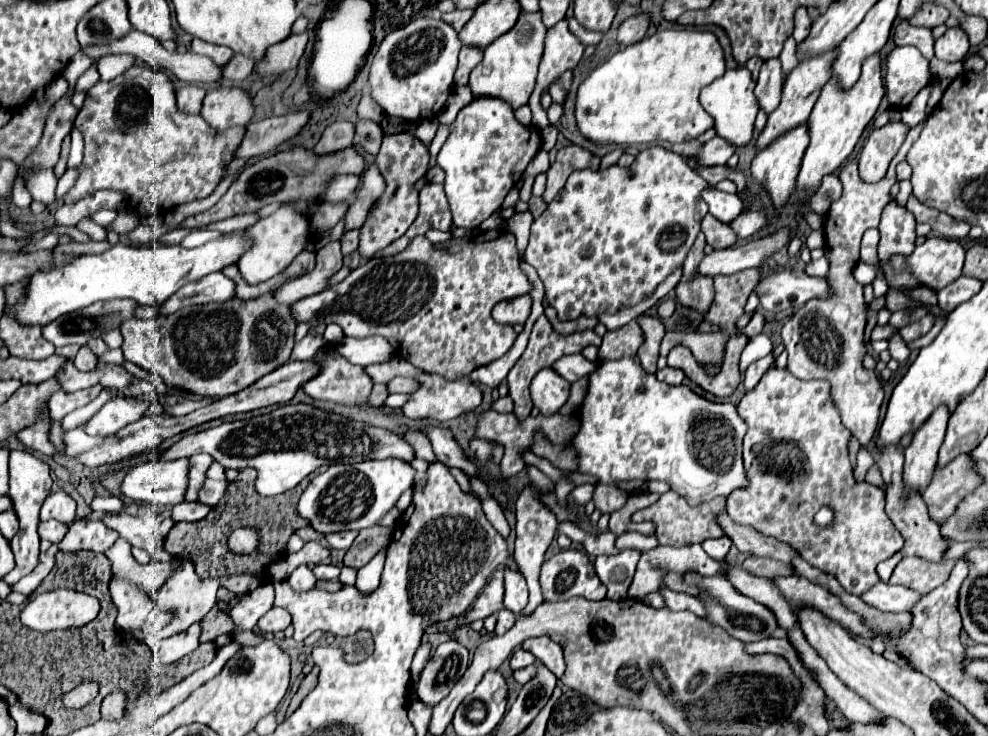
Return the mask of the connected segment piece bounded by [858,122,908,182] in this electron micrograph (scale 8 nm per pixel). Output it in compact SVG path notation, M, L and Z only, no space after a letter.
M902 122L886 124L884 128L872 132L858 162L858 172L864 182L878 182L884 178L890 160L904 142L906 132L908 128Z

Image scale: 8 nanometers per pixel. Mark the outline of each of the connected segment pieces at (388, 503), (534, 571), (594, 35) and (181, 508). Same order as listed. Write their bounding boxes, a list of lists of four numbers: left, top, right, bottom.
[[296,458,416,536],[514,484,558,615],[566,17,603,45],[172,502,208,524]]

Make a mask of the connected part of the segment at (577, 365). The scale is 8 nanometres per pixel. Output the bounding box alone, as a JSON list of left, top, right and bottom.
[552,354,594,382]

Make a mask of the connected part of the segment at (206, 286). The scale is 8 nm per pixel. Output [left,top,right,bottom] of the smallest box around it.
[160,272,234,316]

